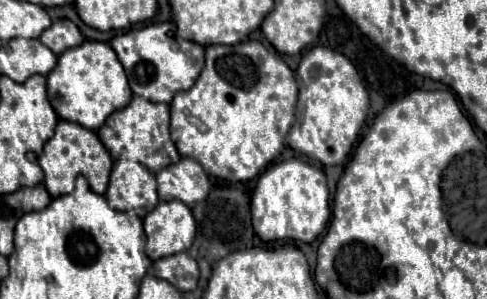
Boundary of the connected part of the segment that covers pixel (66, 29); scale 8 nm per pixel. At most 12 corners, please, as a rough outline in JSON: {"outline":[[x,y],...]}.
{"outline":[[57,19],[41,33],[55,55],[81,45],[83,35],[69,19]]}

